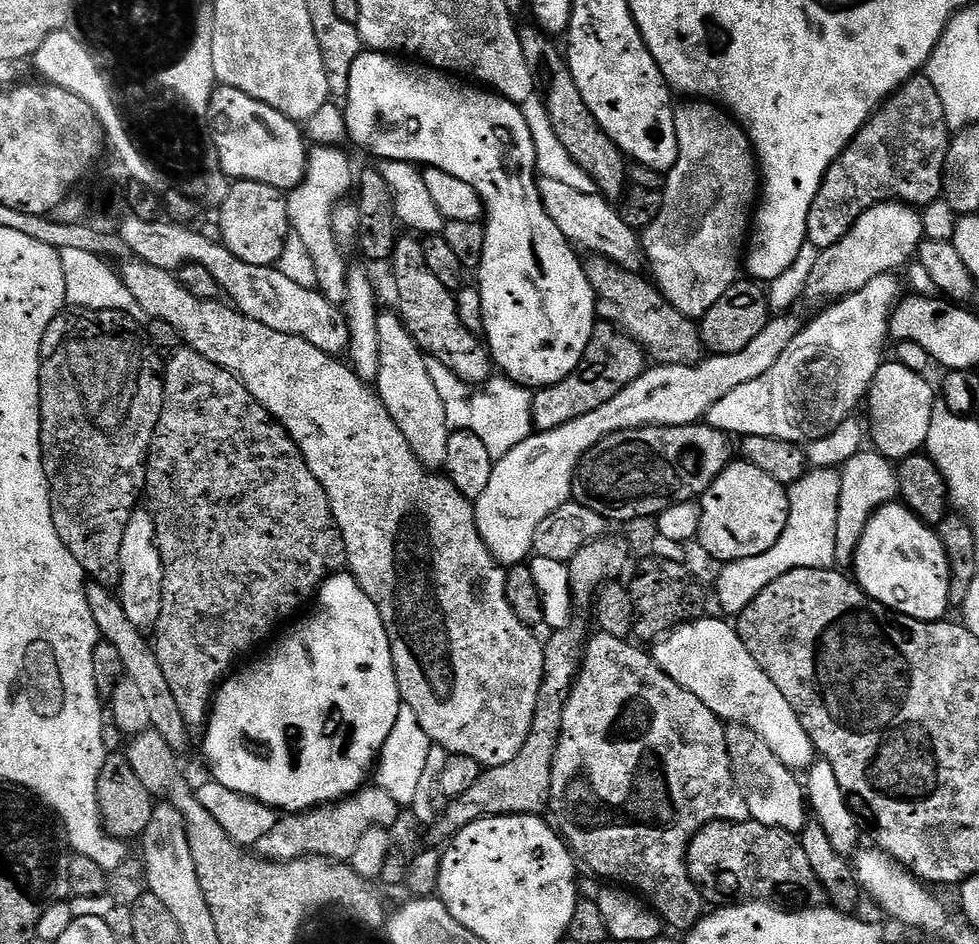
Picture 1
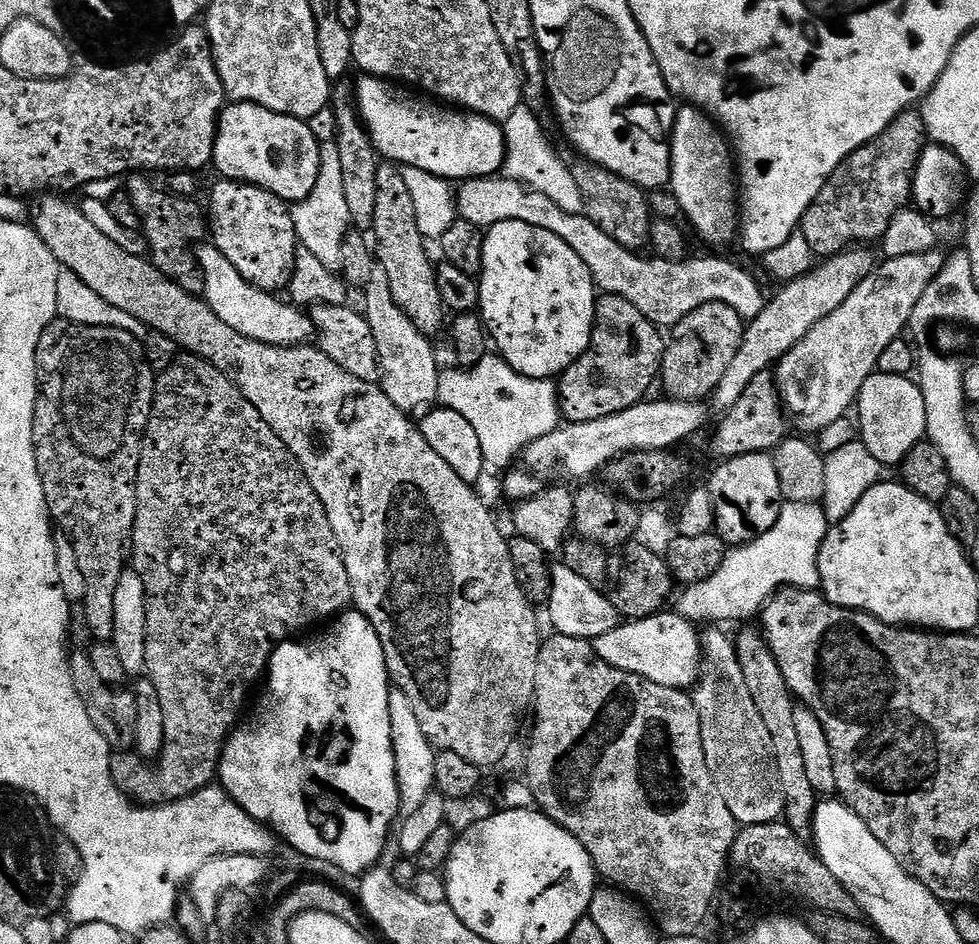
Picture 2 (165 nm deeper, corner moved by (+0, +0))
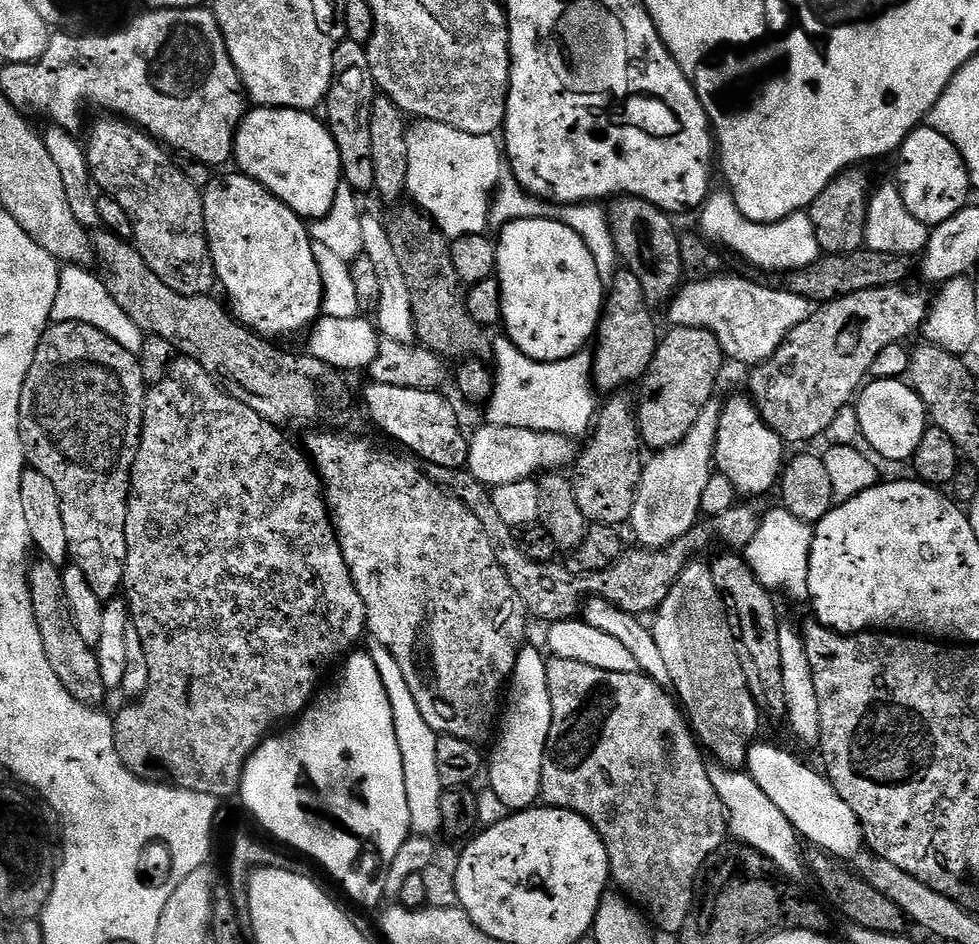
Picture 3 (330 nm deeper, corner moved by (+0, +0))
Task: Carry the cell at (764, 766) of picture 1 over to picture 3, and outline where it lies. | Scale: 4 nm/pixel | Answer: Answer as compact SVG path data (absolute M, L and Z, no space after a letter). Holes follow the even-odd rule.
M689 562L682 570L680 577L674 582L674 586L670 590L670 594L666 594L666 598L656 609L654 616L656 621L651 621L650 629L653 634L654 641L658 644L659 653L662 654L663 661L666 662L666 667L669 670L669 678L671 680L670 688L674 693L675 699L682 705L683 711L686 713L686 719L699 743L703 745L709 753L713 752L717 756L716 760L725 768L743 769L748 763L749 751L757 739L756 736L760 732L760 716L762 717L762 709L756 705L756 699L750 694L750 690L746 686L746 674L742 674L742 666L738 662L738 650L734 642L734 634L730 630L730 622L728 615L724 609L724 599L720 597L718 586L714 586L714 578L712 577L712 569L707 563L696 564L697 562Z

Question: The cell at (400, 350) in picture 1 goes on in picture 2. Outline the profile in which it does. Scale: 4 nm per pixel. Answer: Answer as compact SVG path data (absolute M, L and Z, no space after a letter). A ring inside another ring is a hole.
M378 266L374 274L370 274L370 282L368 287L363 289L362 296L364 296L364 305L362 305L364 317L370 322L370 330L374 330L374 342L378 342L378 358L380 359L378 383L380 387L388 395L390 402L394 402L394 406L398 406L403 412L416 414L416 411L419 413L421 410L431 409L437 403L438 378L442 371L441 365L436 365L436 352L432 349L433 341L422 335L418 326L414 326L414 322L406 318L398 302L394 302L390 278L386 276L386 270L382 266Z

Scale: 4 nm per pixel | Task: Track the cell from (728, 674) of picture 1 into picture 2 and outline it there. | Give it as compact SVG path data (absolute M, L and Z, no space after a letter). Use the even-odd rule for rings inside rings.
M661 610L655 616L622 622L610 634L599 636L594 642L596 656L618 670L658 682L658 686L688 690L699 681L702 671L702 636L696 628L675 610Z

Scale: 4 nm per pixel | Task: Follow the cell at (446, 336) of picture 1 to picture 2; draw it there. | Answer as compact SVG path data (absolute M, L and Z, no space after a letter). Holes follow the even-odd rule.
M382 162L378 166L378 194L374 205L374 222L370 229L371 235L376 235L374 240L374 255L386 270L386 276L390 278L390 286L394 294L394 302L418 326L422 335L429 338L436 338L440 332L440 327L446 324L446 309L442 302L442 294L438 294L438 282L436 281L436 264L428 257L429 245L420 233L420 220L416 217L414 210L414 197L411 196L406 182L402 179L400 168L392 162Z

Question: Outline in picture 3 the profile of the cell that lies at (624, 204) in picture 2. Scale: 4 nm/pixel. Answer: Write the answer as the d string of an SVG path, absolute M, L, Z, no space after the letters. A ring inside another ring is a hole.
M617 196L607 205L606 211L617 257L623 267L638 278L649 308L663 309L680 291L685 279L680 253L681 233L672 225L673 217L637 196Z

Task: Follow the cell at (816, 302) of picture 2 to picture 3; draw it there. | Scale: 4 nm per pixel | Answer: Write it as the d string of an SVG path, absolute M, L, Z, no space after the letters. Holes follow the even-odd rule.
M713 398L704 407L702 414L698 414L698 422L690 426L690 434L686 434L682 442L673 448L661 448L652 457L647 457L630 521L630 529L640 543L637 545L648 550L666 548L696 527L701 519L702 490L706 490L706 482L710 482L714 475L721 407L721 401Z

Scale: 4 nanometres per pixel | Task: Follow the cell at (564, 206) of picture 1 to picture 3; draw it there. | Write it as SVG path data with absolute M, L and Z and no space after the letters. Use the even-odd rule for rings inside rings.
M728 275L685 283L667 305L667 323L677 328L704 328L720 343L729 361L755 366L774 355L794 326L806 322L810 302L780 286L767 288L764 284Z

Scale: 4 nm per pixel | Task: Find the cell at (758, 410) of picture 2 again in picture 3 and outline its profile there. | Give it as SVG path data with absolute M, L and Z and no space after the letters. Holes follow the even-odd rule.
M897 286L895 288L879 288L878 290L858 290L858 294L850 294L846 298L838 298L831 300L828 304L819 305L815 310L809 311L806 322L802 322L798 326L794 326L794 330L790 330L790 334L778 346L778 350L769 360L762 360L751 369L752 377L748 380L749 389L747 388L747 391L751 395L758 414L766 422L766 426L770 426L770 430L774 430L774 434L778 434L778 438L784 441L785 445L808 444L811 440L818 439L839 418L840 411L848 403L849 407L857 399L862 385L869 379L874 358L878 358L878 354L882 354L882 350L886 350L886 346L904 342L907 336L912 336L915 332L917 335L921 331L924 320L928 316L929 297L927 295L924 297L920 292L907 292L906 289L907 287Z

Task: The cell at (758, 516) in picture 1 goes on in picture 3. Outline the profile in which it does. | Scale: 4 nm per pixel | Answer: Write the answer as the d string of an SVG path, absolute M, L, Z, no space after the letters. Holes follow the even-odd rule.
M751 395L732 396L723 401L718 422L718 438L716 439L716 454L714 468L717 473L726 478L734 486L737 497L756 498L764 496L777 487L786 463L786 445L784 441L766 426L766 422L758 414Z

